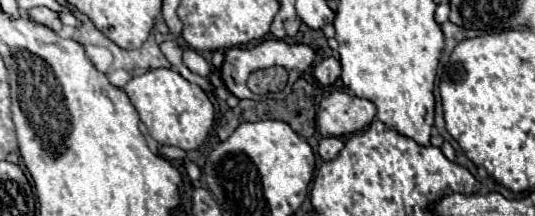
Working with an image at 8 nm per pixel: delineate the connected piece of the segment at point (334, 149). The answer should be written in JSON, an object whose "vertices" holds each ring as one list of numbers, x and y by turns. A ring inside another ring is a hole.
{"vertices":[[329,136,329,138,321,138,317,152,327,162,327,160,333,160,339,154,341,148,343,148,343,140,335,138,335,136]]}

